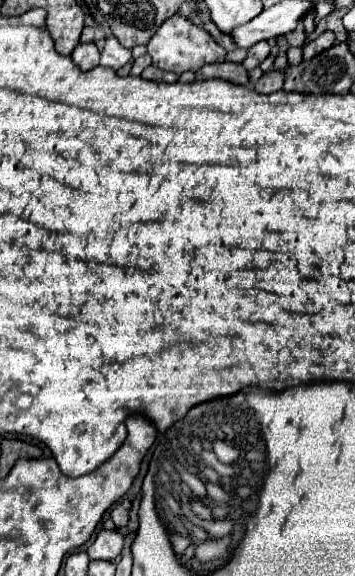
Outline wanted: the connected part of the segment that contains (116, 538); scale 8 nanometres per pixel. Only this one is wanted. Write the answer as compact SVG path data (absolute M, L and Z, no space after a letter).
M100 530L92 546L86 550L92 560L114 560L124 546L124 538L118 530Z

